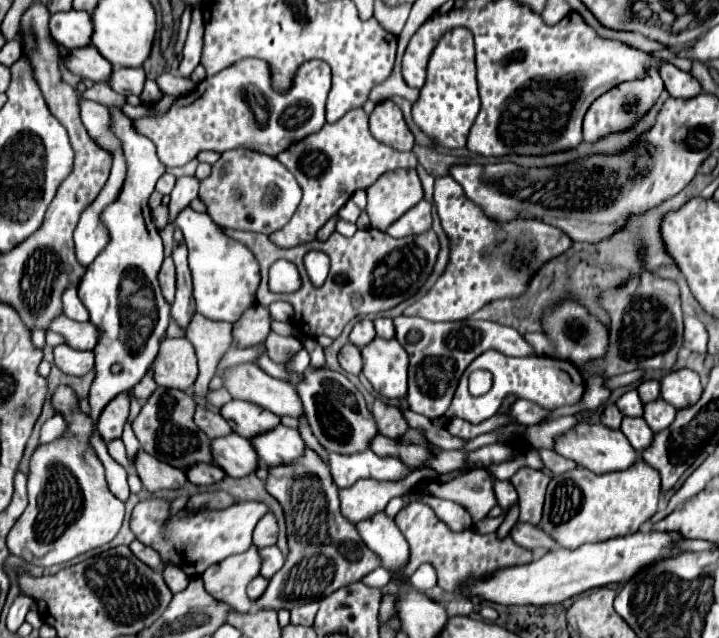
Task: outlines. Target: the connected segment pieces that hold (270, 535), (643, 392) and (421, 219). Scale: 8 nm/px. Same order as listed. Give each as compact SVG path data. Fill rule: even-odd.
M266 512L260 522L254 528L254 544L258 548L264 546L272 546L276 544L276 536L278 536L278 526L276 526L276 518L272 512Z
M642 380L636 390L638 390L642 402L652 402L652 400L660 398L660 384L658 384L658 380Z
M420 200L420 204L412 206L404 216L400 216L386 232L394 238L404 238L412 234L420 234L432 226L432 214L430 214L430 202Z

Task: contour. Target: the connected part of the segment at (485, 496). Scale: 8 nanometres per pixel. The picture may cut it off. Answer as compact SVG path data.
M472 468L470 472L448 482L420 484L418 492L460 504L468 510L474 524L486 518L488 512L498 504L494 496L494 478L486 468Z

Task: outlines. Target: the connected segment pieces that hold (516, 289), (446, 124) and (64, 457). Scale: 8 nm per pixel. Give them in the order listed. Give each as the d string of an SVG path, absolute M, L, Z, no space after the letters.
M450 176L436 178L434 202L450 240L450 262L436 284L404 310L406 316L422 316L430 322L464 320L492 300L518 298L542 264L572 246L564 232L536 218L508 220L508 224L490 220L478 204L464 196L460 184Z
M454 28L442 36L440 44L430 56L428 78L420 90L420 100L412 106L414 122L432 138L438 146L464 148L474 116L480 112L480 98L476 88L474 68L474 40L466 28Z
M60 384L52 394L52 408L66 420L66 432L62 438L34 450L28 474L30 502L8 534L8 550L36 566L68 562L110 542L124 520L124 502L108 490L104 466L90 444L94 422L80 410L76 392Z

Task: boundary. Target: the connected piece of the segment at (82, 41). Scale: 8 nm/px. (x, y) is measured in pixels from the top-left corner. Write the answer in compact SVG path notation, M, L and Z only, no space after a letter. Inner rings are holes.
M68 10L50 16L50 34L64 48L82 48L90 44L92 20L88 12Z

